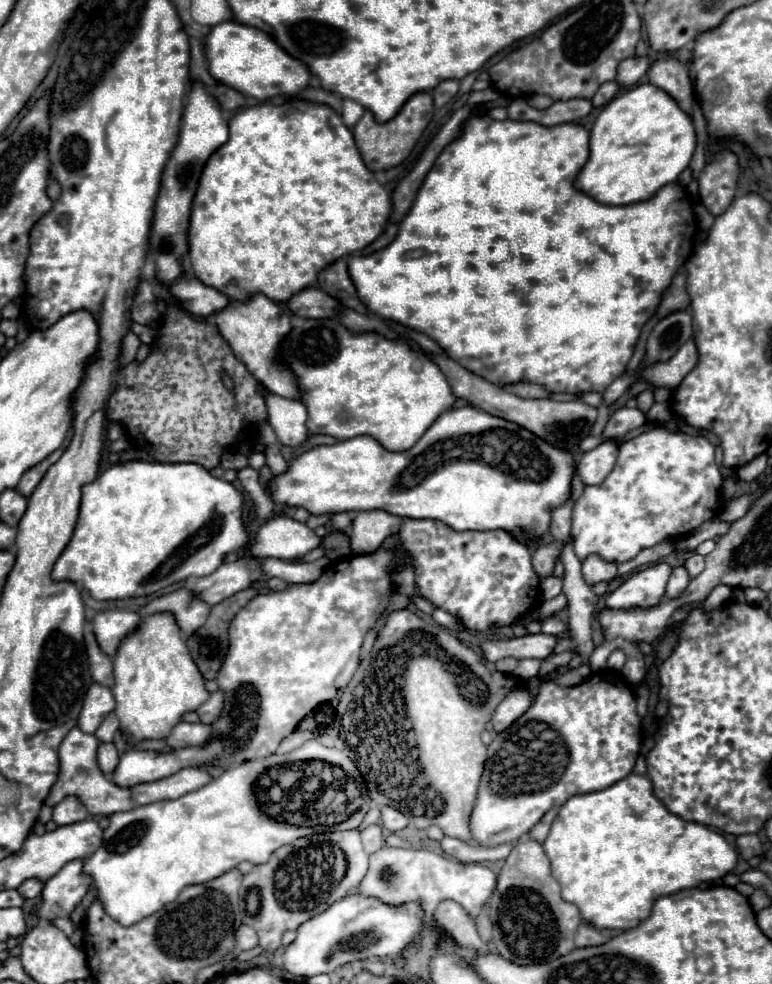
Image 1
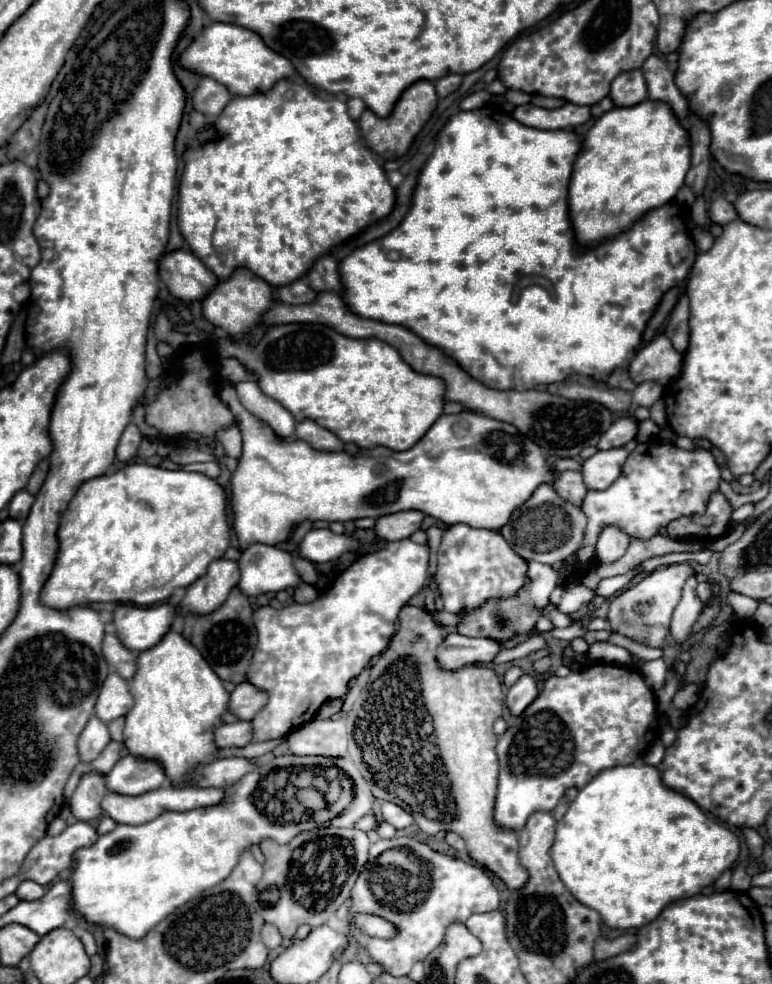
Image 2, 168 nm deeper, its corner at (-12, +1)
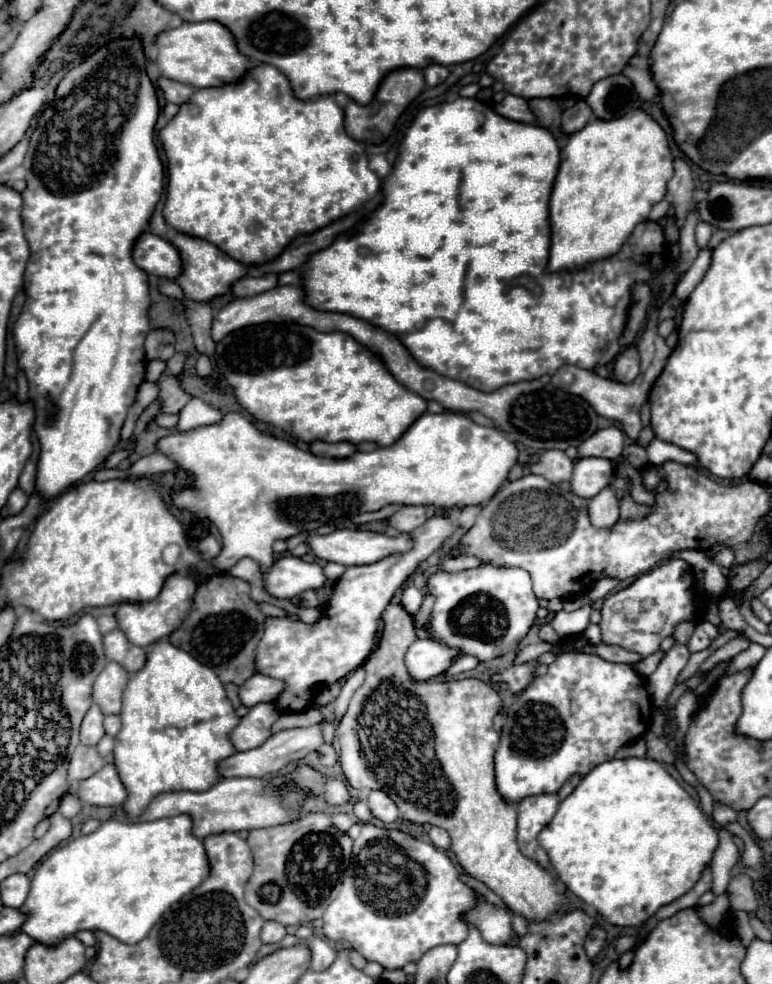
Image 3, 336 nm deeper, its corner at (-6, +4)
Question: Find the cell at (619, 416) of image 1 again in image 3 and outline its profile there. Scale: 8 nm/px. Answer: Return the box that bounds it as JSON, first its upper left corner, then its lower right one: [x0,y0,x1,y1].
[578,427,624,459]

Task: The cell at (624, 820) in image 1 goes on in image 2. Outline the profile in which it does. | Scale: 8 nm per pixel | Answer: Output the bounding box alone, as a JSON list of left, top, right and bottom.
[550,764,740,930]

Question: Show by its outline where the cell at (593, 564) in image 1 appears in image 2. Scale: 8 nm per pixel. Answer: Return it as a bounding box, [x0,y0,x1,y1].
[596,526,628,564]

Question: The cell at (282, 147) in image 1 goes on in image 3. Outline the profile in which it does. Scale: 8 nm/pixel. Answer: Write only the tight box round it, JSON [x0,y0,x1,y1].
[158,63,424,265]

